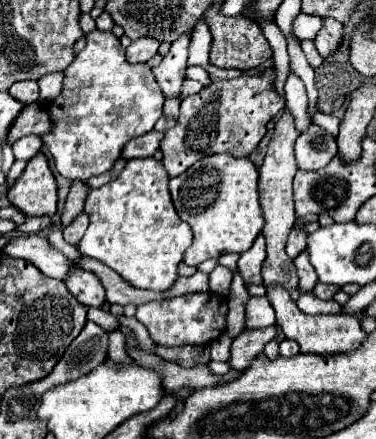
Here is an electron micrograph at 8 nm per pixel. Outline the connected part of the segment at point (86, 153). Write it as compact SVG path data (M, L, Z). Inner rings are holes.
M93 30L85 34L87 46L75 56L73 64L65 70L63 92L49 104L49 116L55 122L55 130L43 136L47 150L55 160L55 168L61 176L69 180L87 180L91 176L107 172L119 158L123 146L149 130L163 112L163 92L155 82L151 68L147 64L129 64L125 60L125 48L113 32Z

